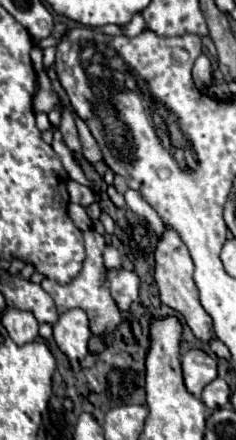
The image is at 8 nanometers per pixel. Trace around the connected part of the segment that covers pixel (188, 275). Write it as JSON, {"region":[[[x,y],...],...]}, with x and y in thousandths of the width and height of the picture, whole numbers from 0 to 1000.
{"region":[[[699,514],[691,536],[665,550],[657,564],[657,641],[674,650],[674,673],[682,686],[725,695],[742,709],[758,709],[784,732],[801,736],[801,745],[818,750],[818,759],[852,773],[852,777],[886,777],[886,768],[911,764],[903,741],[894,741],[894,718],[860,705],[852,686],[843,686],[843,664],[835,650],[818,641],[818,591],[801,582],[792,559],[767,550],[758,532],[742,532],[742,523],[725,523],[725,514]]]}

